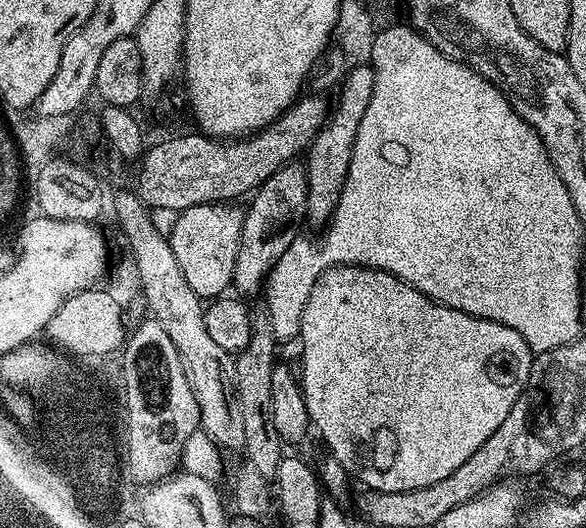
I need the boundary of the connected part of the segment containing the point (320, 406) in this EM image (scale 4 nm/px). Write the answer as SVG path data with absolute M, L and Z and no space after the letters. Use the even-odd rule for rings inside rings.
M331 267L323 271L316 279L313 289L309 293L309 301L299 316L298 342L303 343L303 375L301 371L301 386L305 399L305 409L311 418L311 427L319 430L323 443L328 447L329 455L344 467L352 480L360 479L364 488L372 491L408 491L421 489L425 485L433 485L433 481L441 481L449 477L493 433L497 433L501 421L509 417L509 409L521 397L525 385L529 381L531 360L533 353L529 345L517 333L517 329L509 329L509 325L501 325L497 321L478 319L464 311L446 307L444 303L436 303L427 295L422 295L417 289L403 283L395 275L383 271L372 271L367 267Z

